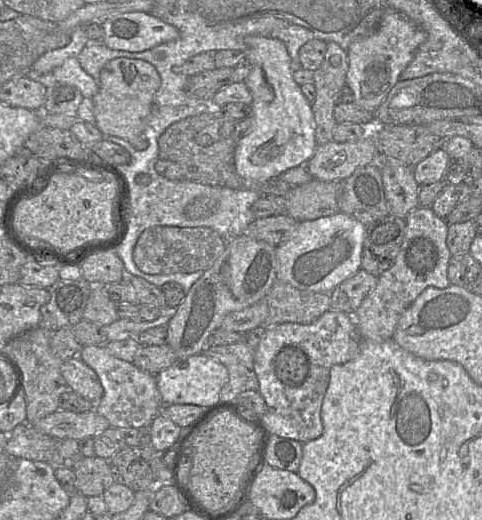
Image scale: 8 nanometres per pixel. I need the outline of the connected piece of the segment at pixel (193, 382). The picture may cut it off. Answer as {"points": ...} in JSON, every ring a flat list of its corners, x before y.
{"points":[[204,353,177,359,173,365,155,375,163,405,193,404,201,407,207,407,220,401,221,389,228,382,228,378,227,368]]}

